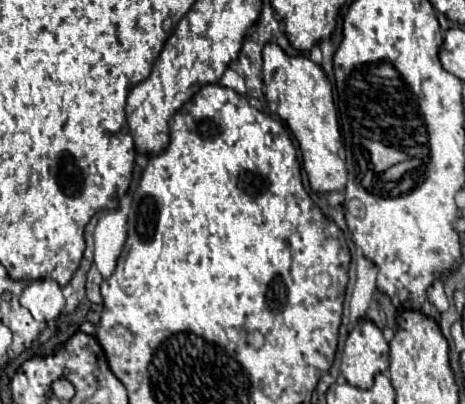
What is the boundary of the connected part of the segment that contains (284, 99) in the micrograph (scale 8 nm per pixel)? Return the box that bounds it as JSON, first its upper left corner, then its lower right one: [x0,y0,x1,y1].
[264,44,346,194]

